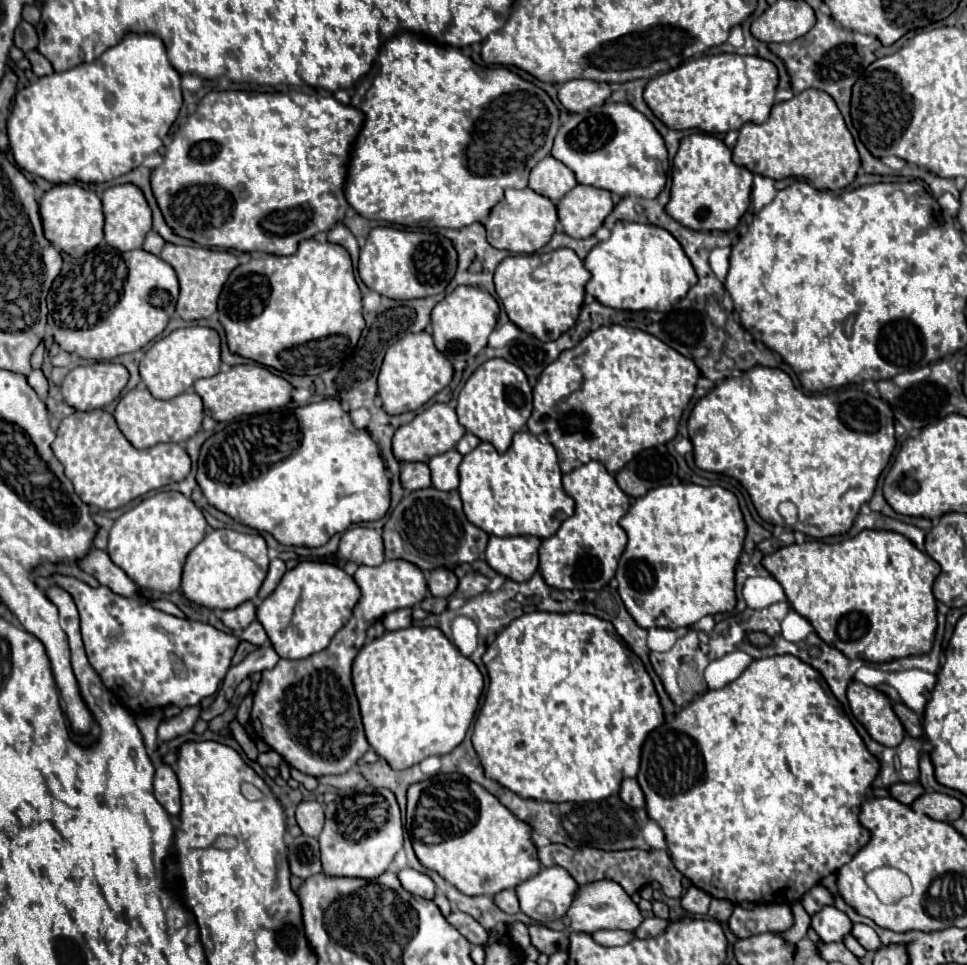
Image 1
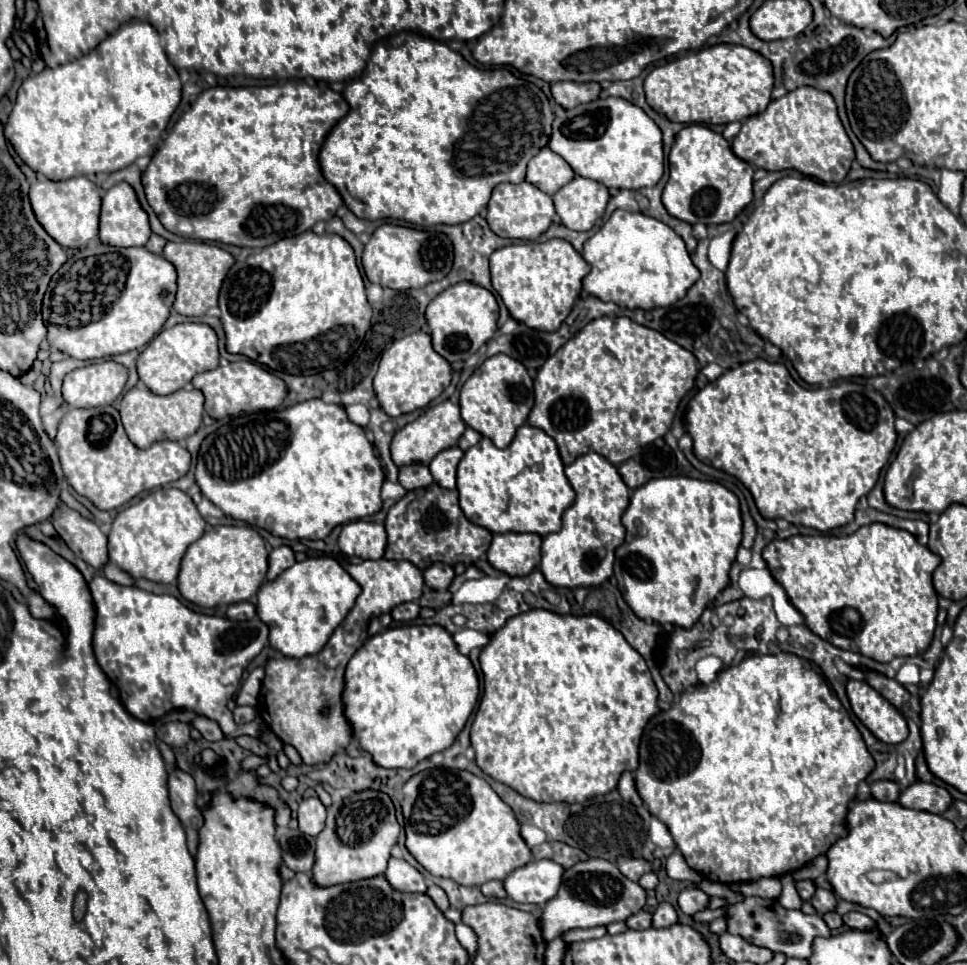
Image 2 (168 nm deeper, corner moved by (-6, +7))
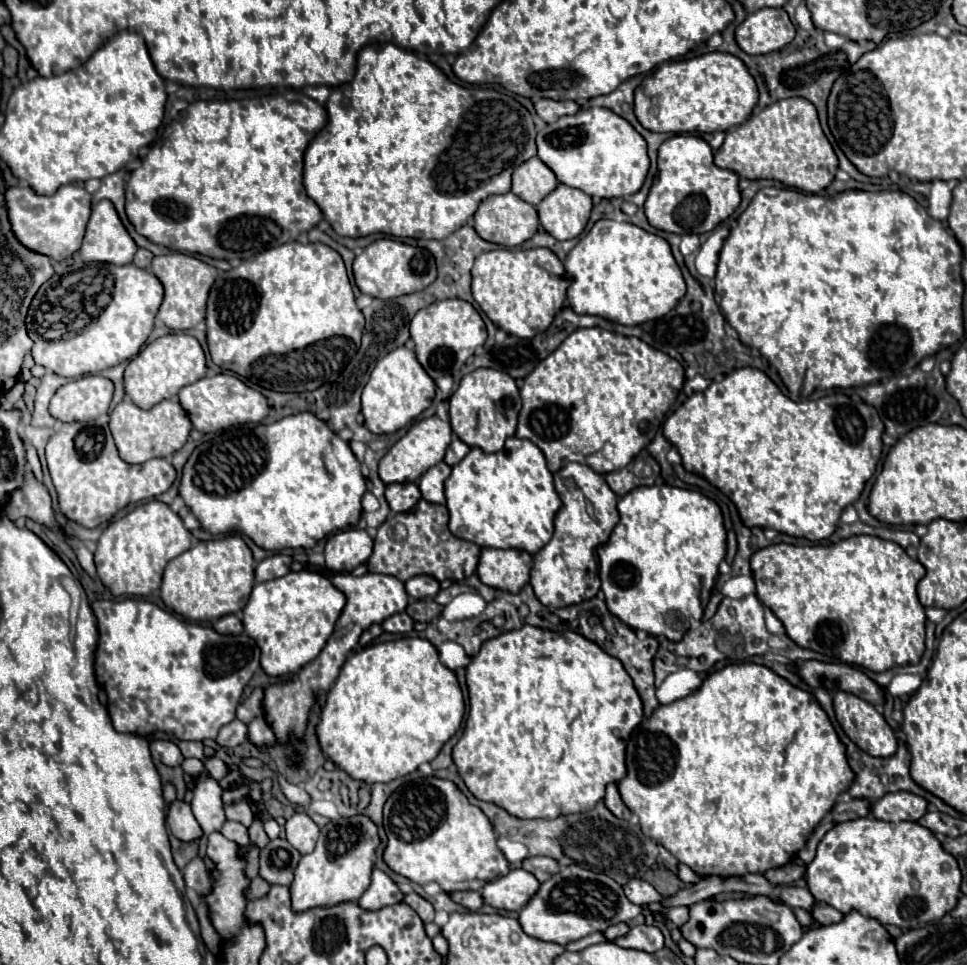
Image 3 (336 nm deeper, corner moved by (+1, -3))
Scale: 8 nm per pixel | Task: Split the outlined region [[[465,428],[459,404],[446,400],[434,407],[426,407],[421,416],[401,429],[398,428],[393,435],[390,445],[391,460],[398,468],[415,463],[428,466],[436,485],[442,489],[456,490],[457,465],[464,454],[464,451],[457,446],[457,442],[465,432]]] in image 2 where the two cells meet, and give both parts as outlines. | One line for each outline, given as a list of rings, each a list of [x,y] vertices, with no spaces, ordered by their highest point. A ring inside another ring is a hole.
[[[446,400],[434,407],[426,407],[421,416],[401,429],[398,428],[396,434],[393,435],[390,445],[391,460],[398,468],[415,463],[428,466],[438,453],[457,446],[465,428],[459,404],[453,404],[450,400]]]
[[[459,446],[445,449],[438,453],[428,465],[434,482],[442,489],[456,490],[457,465],[463,458],[464,451]]]

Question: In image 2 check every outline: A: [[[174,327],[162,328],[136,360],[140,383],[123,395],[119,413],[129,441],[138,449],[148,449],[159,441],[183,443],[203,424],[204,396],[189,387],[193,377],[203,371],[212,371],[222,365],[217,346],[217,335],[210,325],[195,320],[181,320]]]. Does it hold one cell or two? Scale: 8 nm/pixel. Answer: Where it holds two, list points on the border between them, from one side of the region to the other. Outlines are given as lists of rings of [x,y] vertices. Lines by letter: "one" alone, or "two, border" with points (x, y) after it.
A: two, border (140, 383), (156, 394), (161, 395), (169, 394), (179, 388), (188, 387)

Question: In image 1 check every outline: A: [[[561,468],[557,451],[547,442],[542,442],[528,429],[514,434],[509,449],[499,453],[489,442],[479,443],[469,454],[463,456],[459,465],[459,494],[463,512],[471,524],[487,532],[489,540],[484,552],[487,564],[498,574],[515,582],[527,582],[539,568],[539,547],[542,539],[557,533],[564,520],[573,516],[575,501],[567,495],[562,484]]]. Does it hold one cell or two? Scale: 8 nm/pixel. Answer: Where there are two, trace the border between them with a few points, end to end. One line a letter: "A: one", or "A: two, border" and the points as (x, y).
A: two, border (489, 535), (536, 535), (541, 539)

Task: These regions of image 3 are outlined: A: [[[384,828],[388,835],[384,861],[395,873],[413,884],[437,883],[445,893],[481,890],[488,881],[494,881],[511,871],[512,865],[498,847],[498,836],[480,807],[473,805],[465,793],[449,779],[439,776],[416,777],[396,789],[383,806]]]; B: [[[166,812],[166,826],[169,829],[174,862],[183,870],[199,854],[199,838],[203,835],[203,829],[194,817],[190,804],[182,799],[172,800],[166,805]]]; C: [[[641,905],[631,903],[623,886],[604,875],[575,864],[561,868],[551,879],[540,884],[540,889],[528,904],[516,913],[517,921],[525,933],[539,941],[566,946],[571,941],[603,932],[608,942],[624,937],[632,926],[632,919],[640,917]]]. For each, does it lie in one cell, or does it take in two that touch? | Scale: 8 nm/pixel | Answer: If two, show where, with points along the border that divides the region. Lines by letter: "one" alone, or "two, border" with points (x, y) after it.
A: one
B: two, border (169, 834), (171, 833), (184, 841), (198, 839)
C: two, border (631, 923), (620, 921), (611, 924), (603, 932)

